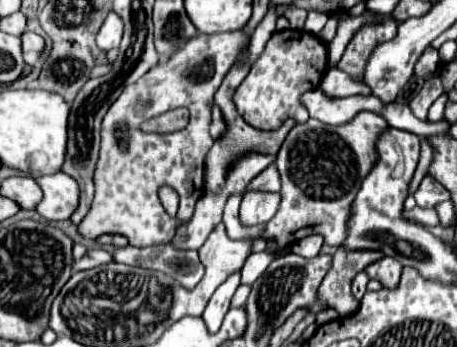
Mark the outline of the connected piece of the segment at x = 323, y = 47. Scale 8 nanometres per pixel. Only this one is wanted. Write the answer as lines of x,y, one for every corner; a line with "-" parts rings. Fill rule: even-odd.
282,30
274,32
266,42
262,56
256,66
250,68
242,86
238,86
233,100
236,110
246,124
256,130
278,130
284,120
294,118
296,122
306,122
308,110
302,104
302,96
316,90
330,66
328,44
306,30

